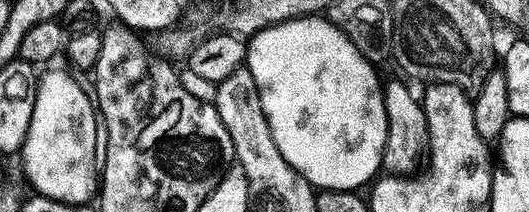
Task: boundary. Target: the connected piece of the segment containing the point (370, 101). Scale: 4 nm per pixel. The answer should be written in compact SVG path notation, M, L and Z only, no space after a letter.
M325 17L293 18L287 22L278 22L275 26L264 28L259 34L253 35L249 39L244 66L245 69L252 72L252 80L256 80L260 104L264 108L264 116L268 120L268 128L272 132L272 140L276 140L276 148L280 148L280 156L284 156L284 160L292 168L299 170L309 180L311 186L324 190L357 191L362 188L358 186L364 185L363 187L365 187L379 173L382 164L382 149L386 143L386 105L382 100L382 89L380 81L378 82L378 74L374 71L377 70L375 63L369 62L354 47L352 40L348 36L341 34L337 27L331 25Z

